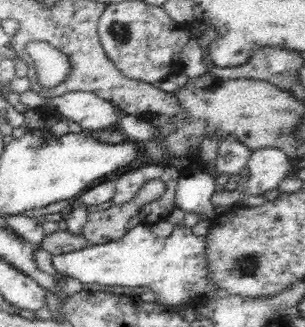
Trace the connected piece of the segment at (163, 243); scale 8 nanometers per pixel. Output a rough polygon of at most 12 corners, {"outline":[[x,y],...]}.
{"outline":[[136,225],[52,257],[82,283],[142,287],[160,305],[223,295],[206,237]]}

